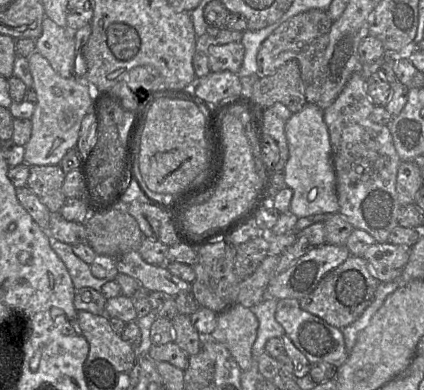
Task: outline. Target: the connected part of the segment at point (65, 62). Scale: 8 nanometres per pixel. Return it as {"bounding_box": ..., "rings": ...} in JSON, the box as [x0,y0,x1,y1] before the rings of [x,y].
{"bounding_box":[36,17,75,78],"rings":[[[45,17],[42,33],[36,39],[36,51],[43,55],[52,68],[64,78],[73,77],[75,41],[72,32]]]}

